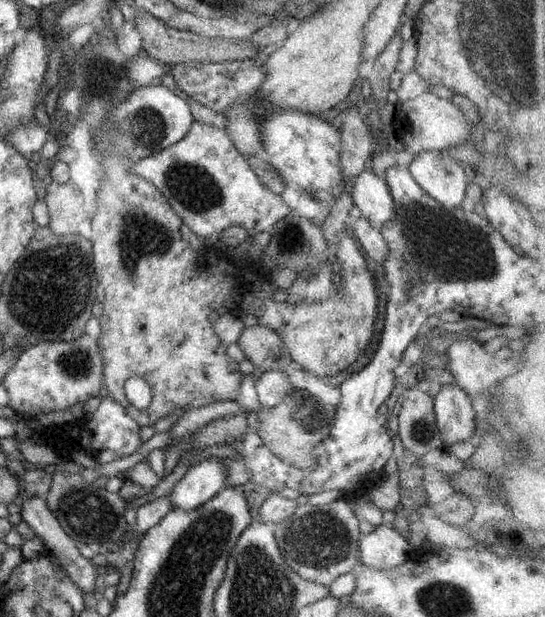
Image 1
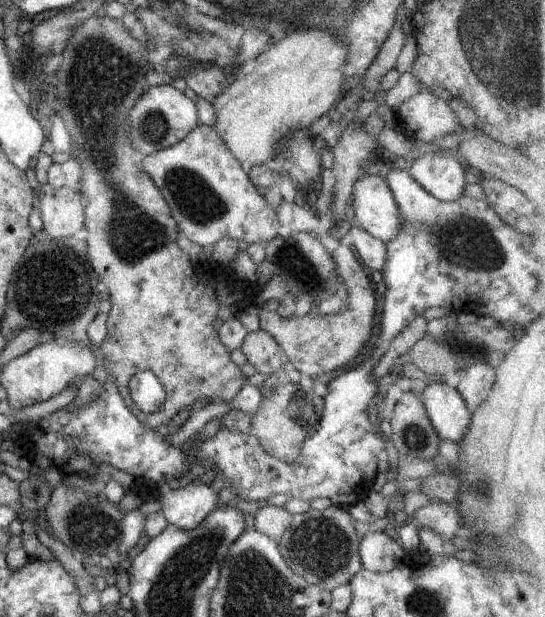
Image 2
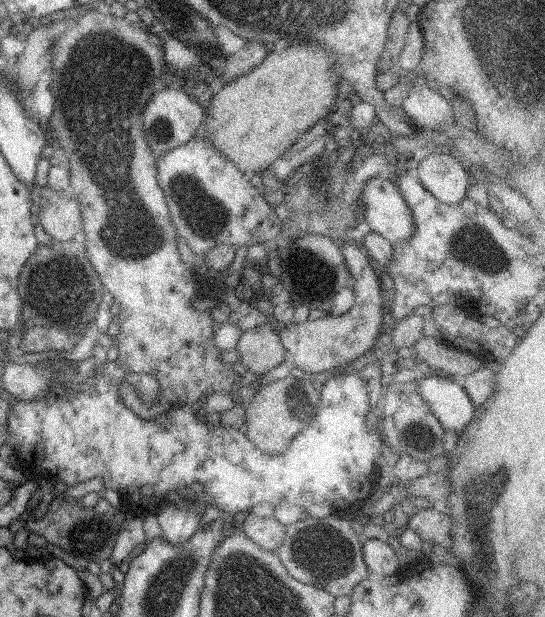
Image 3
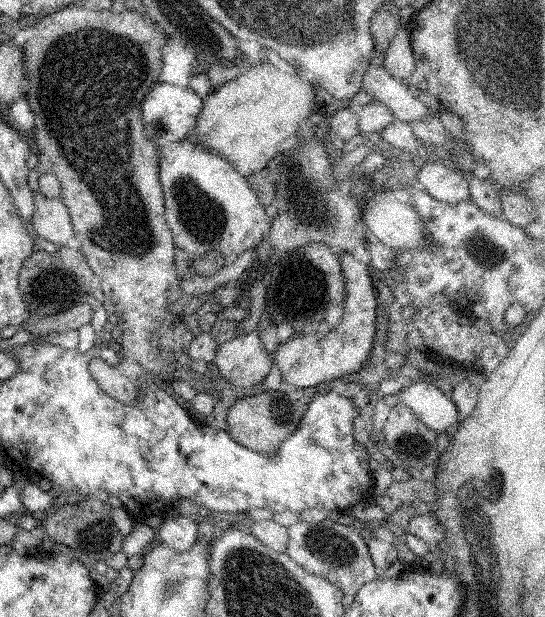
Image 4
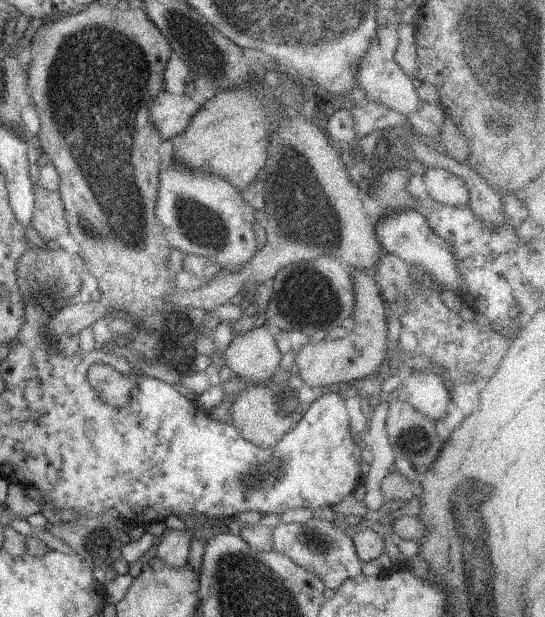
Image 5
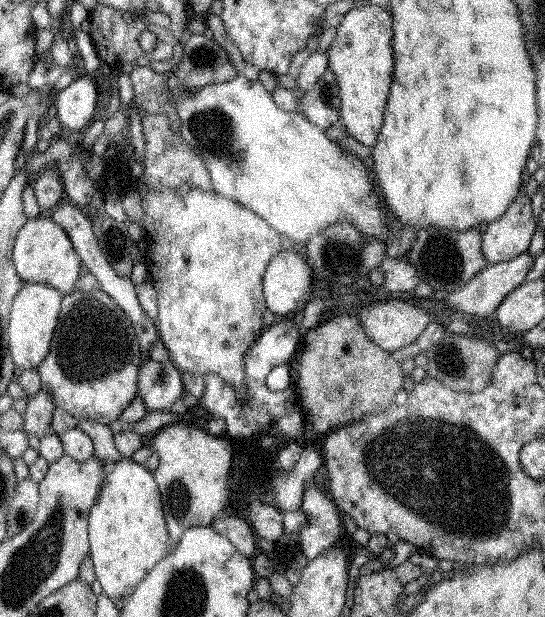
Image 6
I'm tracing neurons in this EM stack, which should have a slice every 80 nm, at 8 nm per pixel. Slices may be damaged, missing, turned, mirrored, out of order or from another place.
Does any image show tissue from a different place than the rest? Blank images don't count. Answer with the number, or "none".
6

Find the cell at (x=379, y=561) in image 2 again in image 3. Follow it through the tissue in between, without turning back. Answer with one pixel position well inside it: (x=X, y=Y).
(x=381, y=559)

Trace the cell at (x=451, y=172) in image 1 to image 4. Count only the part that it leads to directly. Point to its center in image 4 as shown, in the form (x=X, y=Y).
(x=447, y=185)

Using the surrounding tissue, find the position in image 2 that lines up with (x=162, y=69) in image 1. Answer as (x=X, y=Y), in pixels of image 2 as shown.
(x=163, y=65)

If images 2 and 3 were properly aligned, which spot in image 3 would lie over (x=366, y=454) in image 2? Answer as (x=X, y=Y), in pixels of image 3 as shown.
(x=370, y=451)

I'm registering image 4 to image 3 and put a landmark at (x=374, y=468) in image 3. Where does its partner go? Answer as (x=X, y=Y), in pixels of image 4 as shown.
(x=374, y=474)

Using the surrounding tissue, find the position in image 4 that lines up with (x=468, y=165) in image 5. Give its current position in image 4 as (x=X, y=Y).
(x=471, y=165)

